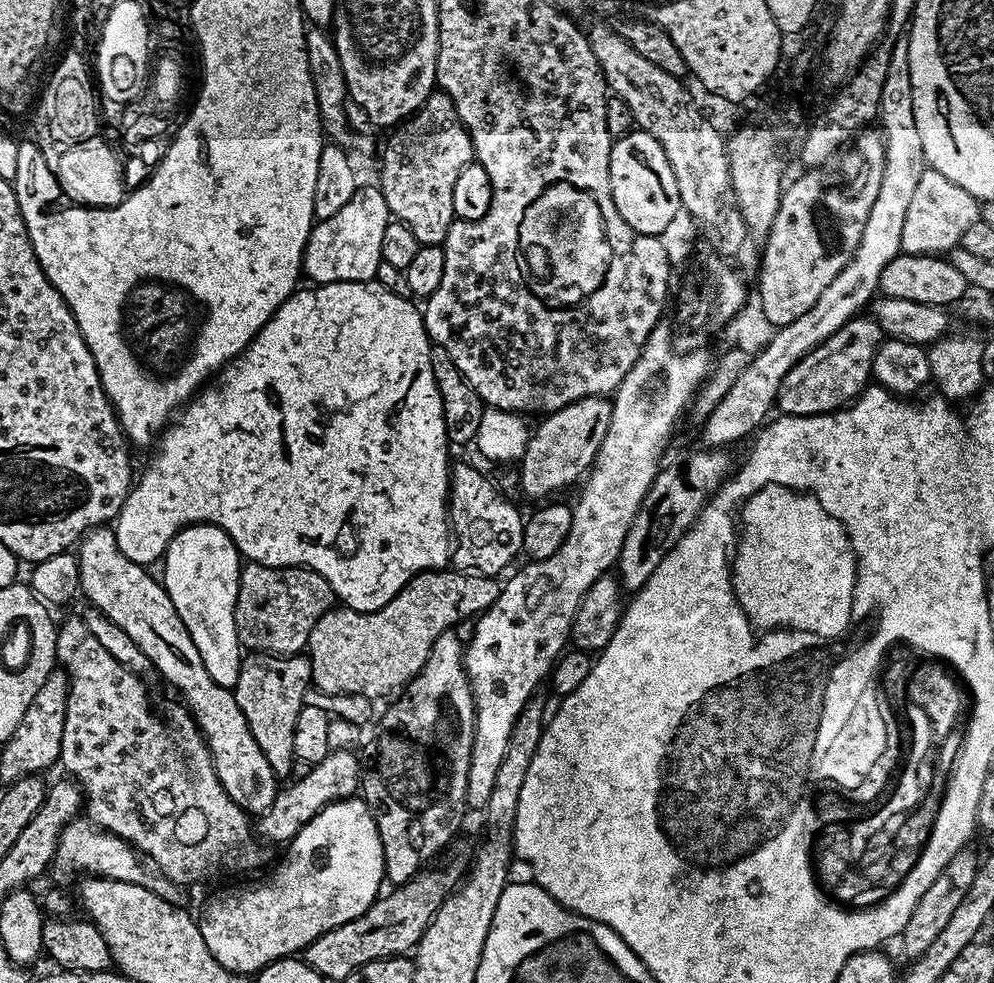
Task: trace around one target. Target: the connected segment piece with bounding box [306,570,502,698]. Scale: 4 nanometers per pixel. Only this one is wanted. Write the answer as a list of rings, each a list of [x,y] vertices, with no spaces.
[[[429,570],[417,572],[386,606],[373,612],[359,612],[347,606],[333,606],[310,630],[306,655],[312,664],[312,684],[326,694],[358,694],[369,698],[399,693],[426,666],[434,642],[463,620],[479,617],[496,601],[502,587],[499,579],[474,572]]]

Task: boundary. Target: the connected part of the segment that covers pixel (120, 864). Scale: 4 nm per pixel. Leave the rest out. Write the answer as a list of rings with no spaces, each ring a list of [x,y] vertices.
[[[84,816],[70,821],[63,828],[50,869],[50,876],[53,876],[55,879],[53,881],[60,886],[66,886],[64,884],[77,873],[82,874],[81,876],[100,876],[104,879],[142,886],[143,889],[162,898],[164,902],[179,908],[188,908],[191,905],[191,889],[187,885],[176,884],[172,879],[167,878],[152,859],[140,856],[124,839],[110,834]]]

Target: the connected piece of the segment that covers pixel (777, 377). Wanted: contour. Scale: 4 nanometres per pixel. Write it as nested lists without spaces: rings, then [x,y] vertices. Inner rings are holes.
[[[904,38],[893,39],[890,44],[890,64],[886,66],[886,79],[882,81],[878,128],[884,138],[882,186],[878,186],[878,198],[874,198],[870,218],[866,218],[866,230],[862,230],[858,250],[854,250],[850,262],[842,266],[838,278],[822,290],[822,298],[818,298],[802,318],[794,318],[794,322],[785,328],[775,329],[769,344],[749,359],[741,377],[730,386],[726,398],[722,398],[722,402],[718,402],[703,421],[705,445],[729,446],[743,436],[751,437],[773,415],[782,378],[790,374],[792,367],[807,352],[871,305],[880,287],[882,270],[886,270],[886,265],[895,256],[901,255],[902,222],[906,222],[906,210],[926,167],[922,138],[918,138],[918,122],[914,122],[914,86],[910,86],[910,54],[908,41]]]

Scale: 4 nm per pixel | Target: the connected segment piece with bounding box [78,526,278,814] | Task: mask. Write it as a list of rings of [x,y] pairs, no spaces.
[[[108,526],[92,529],[79,541],[78,557],[80,564],[79,591],[82,596],[92,603],[91,607],[95,611],[108,616],[110,622],[114,622],[114,626],[122,626],[122,630],[126,630],[126,635],[142,650],[142,654],[146,654],[146,658],[150,658],[153,669],[157,673],[160,671],[180,691],[181,698],[188,703],[188,708],[192,711],[193,718],[191,717],[191,719],[194,721],[195,727],[212,751],[212,761],[226,794],[230,794],[232,801],[249,814],[267,812],[278,791],[276,772],[270,766],[270,762],[266,762],[266,754],[262,754],[262,750],[258,750],[258,742],[254,742],[254,734],[250,734],[250,726],[238,706],[235,691],[218,686],[218,682],[214,682],[214,678],[210,678],[210,673],[207,672],[206,666],[202,662],[202,654],[198,654],[198,646],[194,646],[182,618],[178,618],[178,610],[174,610],[174,602],[170,602],[170,594],[164,589],[163,583],[157,577],[155,580],[148,573],[151,571],[145,565],[130,562],[130,558],[126,558],[126,554],[122,554],[122,550],[118,550],[116,533]]]

